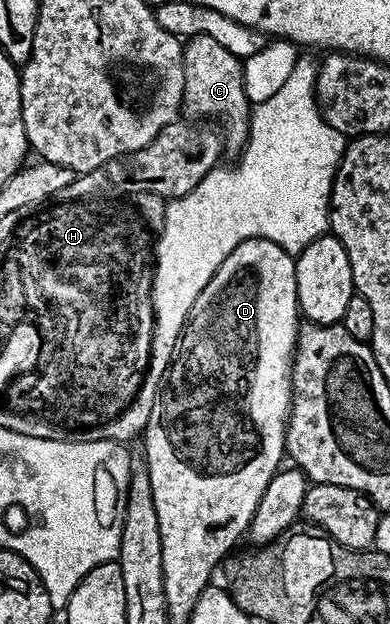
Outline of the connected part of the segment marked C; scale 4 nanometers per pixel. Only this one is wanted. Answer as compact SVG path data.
M210 35L189 37L184 46L184 104L185 114L196 119L228 117L228 133L224 137L225 150L239 155L248 141L250 102L244 90L244 66L241 58L235 57Z

